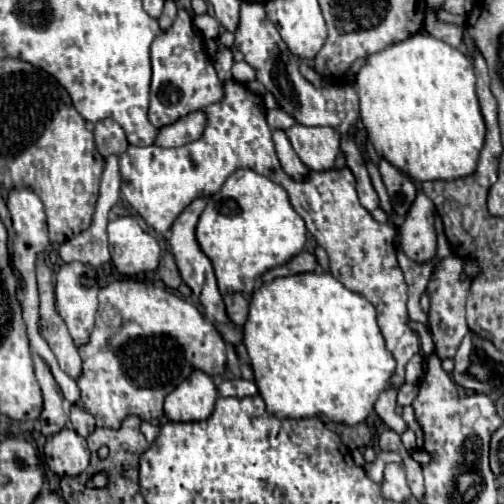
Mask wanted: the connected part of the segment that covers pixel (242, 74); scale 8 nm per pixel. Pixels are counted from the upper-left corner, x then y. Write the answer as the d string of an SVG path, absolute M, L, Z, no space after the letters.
M236 62L236 64L232 66L232 76L234 76L236 82L246 84L246 82L254 80L254 70L252 70L246 62Z

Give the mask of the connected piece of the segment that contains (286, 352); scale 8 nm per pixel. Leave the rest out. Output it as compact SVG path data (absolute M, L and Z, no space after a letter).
M310 272L310 274L284 276L284 278L276 278L272 282L260 284L260 288L256 288L252 298L250 298L250 316L248 316L248 322L244 324L244 346L248 350L254 380L256 380L256 386L258 386L262 400L266 404L266 410L278 418L312 418L314 416L314 418L328 418L332 422L342 422L348 426L360 424L374 410L374 402L376 402L378 394L388 386L388 380L390 380L394 366L396 366L392 354L384 346L384 338L382 338L378 322L376 322L374 306L364 296L346 290L330 272Z

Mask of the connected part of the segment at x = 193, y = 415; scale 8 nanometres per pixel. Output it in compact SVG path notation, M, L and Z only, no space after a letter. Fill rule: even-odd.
M194 370L188 380L176 386L174 392L166 396L164 412L172 422L194 422L206 420L216 404L218 388L212 376Z

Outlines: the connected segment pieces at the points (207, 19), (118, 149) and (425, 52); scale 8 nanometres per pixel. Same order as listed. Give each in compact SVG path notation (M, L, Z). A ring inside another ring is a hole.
M202 14L202 16L194 16L192 18L194 22L194 28L204 36L204 38L218 38L218 20L212 18L210 14Z
M100 120L94 128L94 138L96 138L96 148L98 152L106 158L110 154L124 154L128 148L128 140L124 130L120 128L120 124L116 124L114 120Z
M414 34L368 56L364 66L356 74L354 90L360 98L360 120L374 150L392 166L408 174L412 180L426 182L456 180L476 170L476 160L484 144L486 126L480 114L474 84L476 74L472 58L430 34Z

